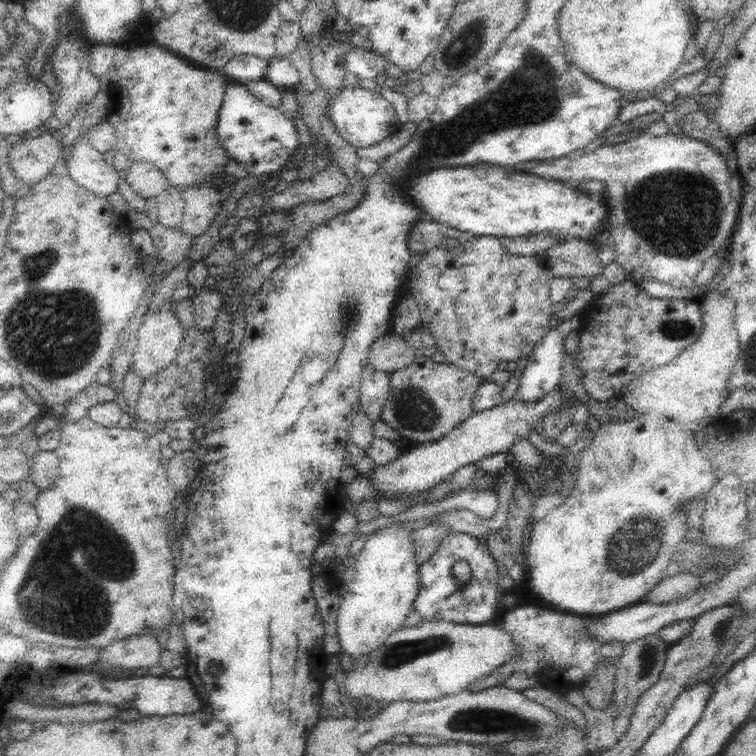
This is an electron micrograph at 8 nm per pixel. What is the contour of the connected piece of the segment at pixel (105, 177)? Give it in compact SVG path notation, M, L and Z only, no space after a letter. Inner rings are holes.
M82 134L78 142L70 148L65 163L70 179L97 196L108 197L112 192L117 192L122 182L120 172L91 147L86 134Z

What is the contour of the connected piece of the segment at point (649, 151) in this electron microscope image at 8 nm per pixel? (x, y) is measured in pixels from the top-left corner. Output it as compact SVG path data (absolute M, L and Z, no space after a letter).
M645 131L631 135L625 142L616 141L614 145L594 144L590 149L540 160L530 172L552 180L568 181L568 178L572 178L574 181L602 182L608 194L607 206L610 206L606 226L614 238L613 260L622 265L626 278L637 284L660 280L676 288L688 288L693 286L702 264L729 244L740 215L745 180L739 170L735 173L728 171L725 159L721 152L709 144L684 134L652 136Z

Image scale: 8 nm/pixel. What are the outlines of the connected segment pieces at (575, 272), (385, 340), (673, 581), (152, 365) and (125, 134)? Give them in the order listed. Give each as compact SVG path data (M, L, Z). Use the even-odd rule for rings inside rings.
M584 240L558 243L540 255L543 267L554 278L589 277L601 282L604 264L598 259L597 246Z
M386 334L378 338L371 346L370 364L382 372L394 372L404 368L415 359L416 349L407 341L405 336Z
M686 572L686 574L678 574L672 578L662 580L658 586L655 586L648 592L645 600L654 604L664 604L674 601L680 596L684 596L701 586L700 575Z
M176 302L166 304L144 318L138 330L136 352L132 357L133 371L141 378L150 378L176 358L181 342L185 337L176 316Z
M160 45L132 50L115 73L117 77L108 79L111 89L106 119L117 132L116 149L131 160L151 162L164 174L170 187L181 189L189 185L210 184L211 177L225 174L230 156L218 143L216 124L226 87L231 83L229 77L221 70L194 66Z

